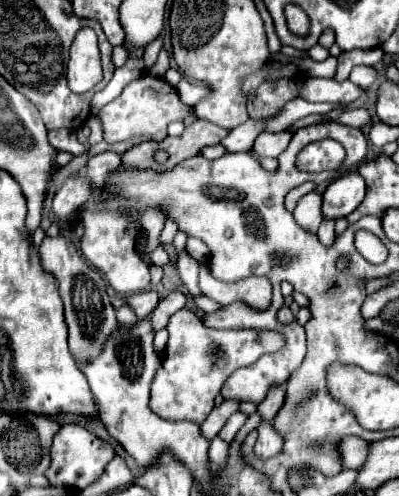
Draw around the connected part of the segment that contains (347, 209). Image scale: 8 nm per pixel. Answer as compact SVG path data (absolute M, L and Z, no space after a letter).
M357 171L335 179L323 193L321 205L323 219L337 221L347 217L353 209L357 209L363 197L365 197L365 181Z

